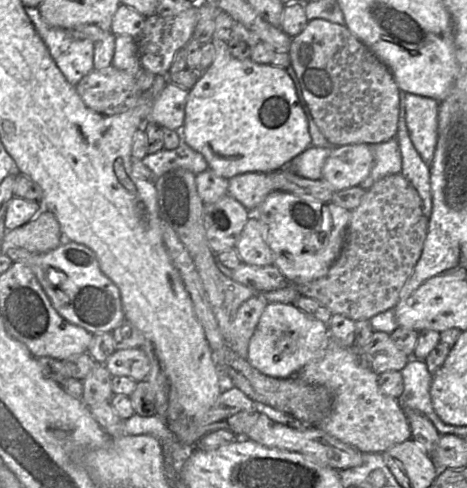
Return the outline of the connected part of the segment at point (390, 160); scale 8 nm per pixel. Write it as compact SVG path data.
M397 138L387 142L369 144L374 157L374 164L369 176L359 185L365 190L372 187L378 180L402 171L402 157Z

